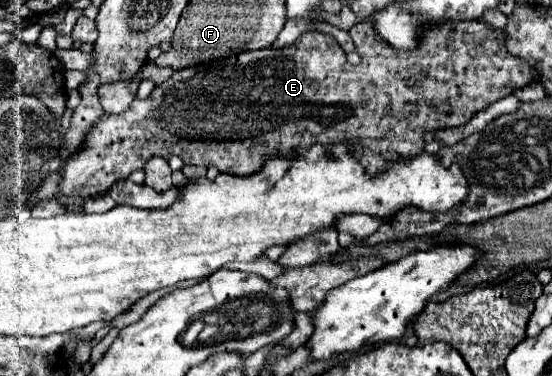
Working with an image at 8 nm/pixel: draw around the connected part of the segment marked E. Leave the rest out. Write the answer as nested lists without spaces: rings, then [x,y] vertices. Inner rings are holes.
[[[372,19],[360,21],[358,25],[352,27],[352,41],[356,45],[358,55],[362,57],[360,65],[350,65],[346,61],[346,55],[342,51],[342,47],[336,43],[336,39],[332,35],[320,33],[320,31],[306,31],[302,33],[290,47],[282,47],[282,49],[258,49],[258,51],[244,51],[220,61],[210,61],[204,65],[196,65],[196,67],[188,67],[188,69],[180,69],[176,71],[168,81],[164,81],[162,85],[158,85],[152,95],[142,101],[142,99],[134,99],[134,103],[130,105],[128,111],[120,113],[120,115],[108,115],[104,119],[100,119],[100,123],[90,131],[84,149],[80,149],[76,155],[72,155],[66,165],[62,167],[62,171],[50,173],[46,177],[46,181],[42,183],[42,187],[38,189],[36,197],[32,197],[32,203],[40,203],[46,199],[56,199],[58,195],[80,195],[80,197],[94,197],[100,193],[106,193],[112,183],[126,179],[132,171],[142,169],[144,163],[148,163],[150,157],[164,157],[170,159],[172,155],[178,155],[184,163],[188,165],[200,165],[200,159],[204,165],[214,165],[220,173],[228,173],[228,175],[238,175],[238,177],[248,177],[254,175],[262,169],[264,161],[272,155],[280,155],[280,157],[296,157],[296,151],[300,145],[314,145],[314,143],[338,143],[338,141],[360,141],[360,145],[356,149],[352,149],[352,155],[358,157],[358,161],[364,165],[368,175],[378,175],[382,173],[388,163],[392,161],[402,161],[402,159],[410,159],[422,153],[424,149],[424,139],[422,135],[426,131],[438,131],[444,127],[452,127],[452,125],[464,125],[468,123],[468,119],[472,119],[474,113],[486,109],[488,105],[496,103],[498,99],[506,97],[512,93],[512,89],[516,87],[524,87],[528,83],[532,83],[536,71],[532,71],[528,65],[522,63],[522,59],[516,59],[512,55],[506,53],[506,45],[504,45],[504,33],[502,31],[492,31],[488,29],[484,23],[472,21],[472,23],[444,23],[444,27],[428,27],[430,31],[424,33],[424,39],[420,39],[420,51],[392,51],[392,47],[388,47],[388,43],[380,43],[380,39],[376,39],[376,29],[372,27]]]

